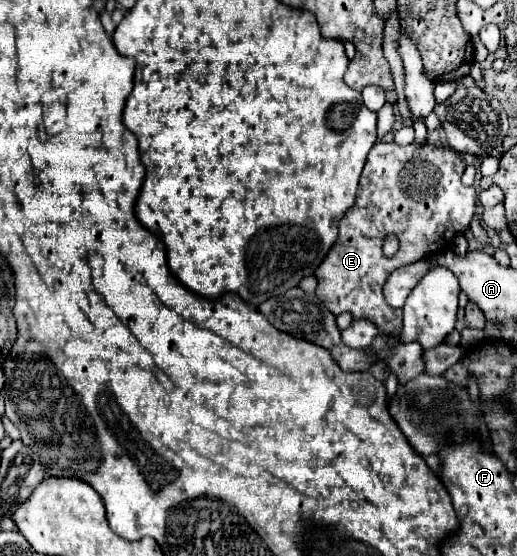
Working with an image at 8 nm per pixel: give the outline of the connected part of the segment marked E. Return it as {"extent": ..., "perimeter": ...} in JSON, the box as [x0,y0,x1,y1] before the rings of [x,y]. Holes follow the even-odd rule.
{"extent":[314,142,476,314],"perimeter":[[[376,142],[374,148],[368,154],[364,172],[360,176],[358,184],[358,196],[356,204],[352,206],[352,212],[348,210],[342,220],[340,220],[340,232],[338,240],[322,260],[322,264],[316,268],[314,276],[318,280],[316,296],[322,300],[322,304],[332,312],[332,314],[342,314],[344,312],[344,298],[348,298],[348,310],[360,310],[364,314],[380,314],[386,308],[384,302],[383,286],[390,272],[400,266],[400,264],[410,264],[414,260],[432,256],[434,252],[446,248],[454,234],[464,234],[470,220],[474,218],[476,210],[476,190],[468,188],[460,182],[460,176],[466,168],[466,162],[460,158],[460,154],[442,144],[408,144],[408,146],[398,146],[398,144],[386,144],[386,142]],[[388,234],[394,234],[398,240],[402,240],[402,248],[390,258],[382,254],[382,244]]]}

